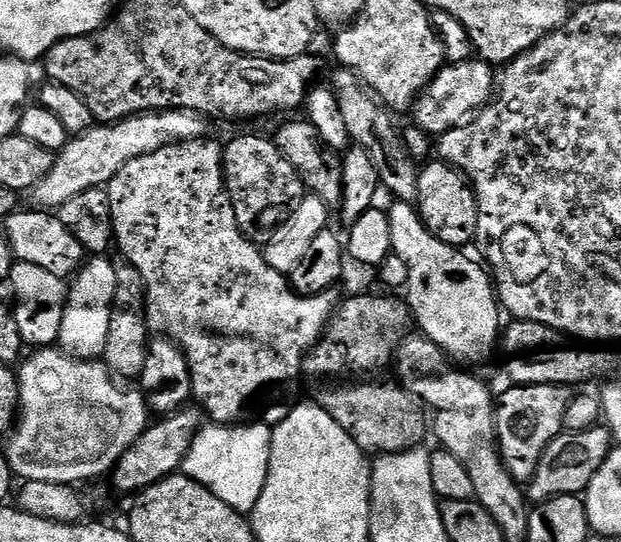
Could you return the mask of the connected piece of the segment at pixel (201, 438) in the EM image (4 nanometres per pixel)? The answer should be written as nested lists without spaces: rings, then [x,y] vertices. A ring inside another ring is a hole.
[[[260,422],[239,425],[211,424],[203,426],[193,439],[193,445],[182,466],[186,474],[202,486],[207,486],[224,503],[237,512],[248,515],[259,500],[267,481],[268,461],[271,459],[269,424]]]

